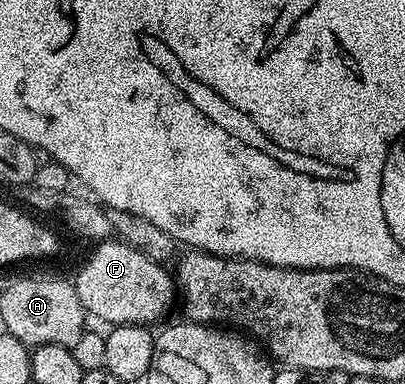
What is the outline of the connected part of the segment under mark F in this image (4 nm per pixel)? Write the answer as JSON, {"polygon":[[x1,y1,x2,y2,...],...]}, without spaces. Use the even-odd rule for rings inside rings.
{"polygon":[[107,239,95,244,90,253,90,258,82,265,78,273,78,281,73,282,73,287,78,293,80,303,85,307,91,318,99,317,107,321,107,326,115,325,145,325,153,326,153,321,158,321,170,308,176,305,176,281,165,264,153,261,140,250,127,245,121,239]]}

